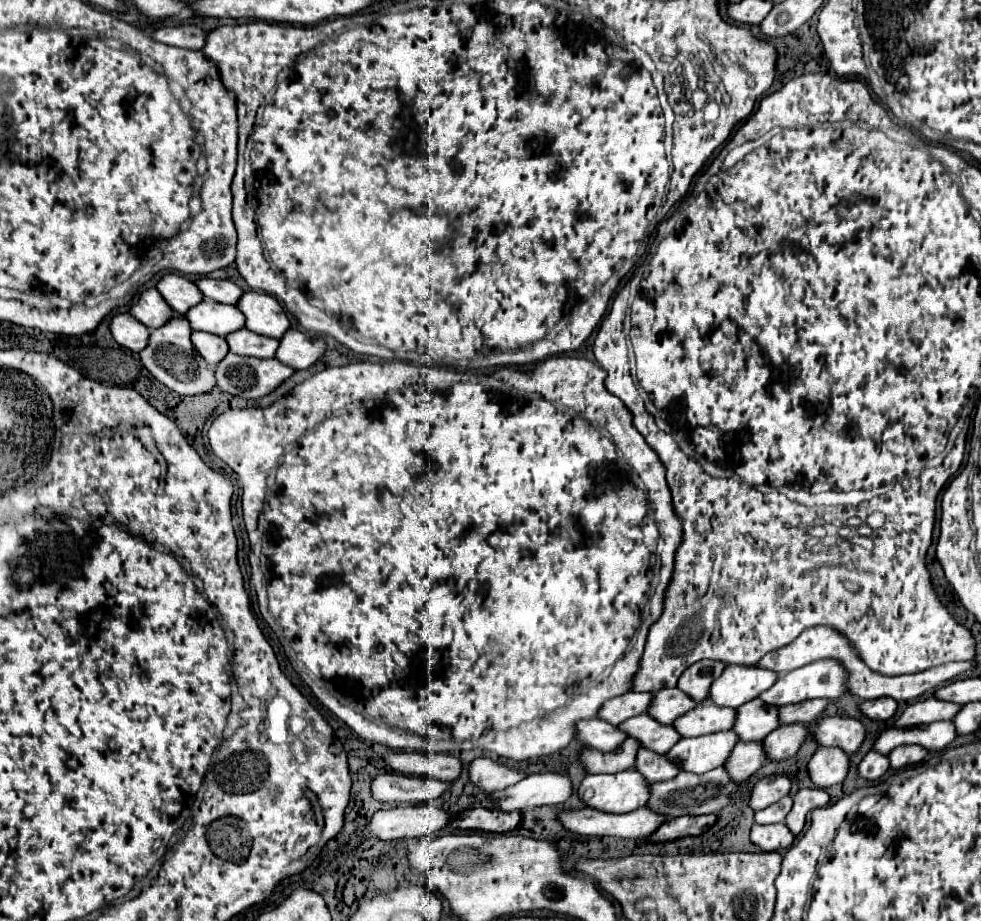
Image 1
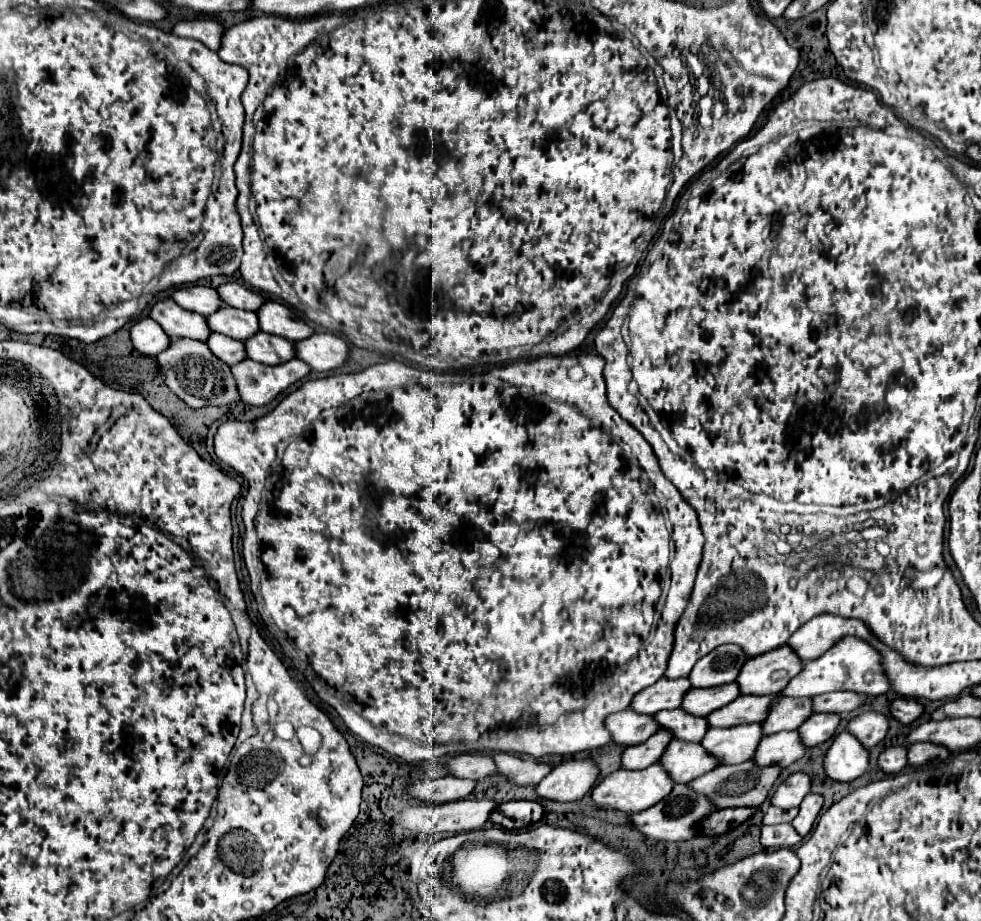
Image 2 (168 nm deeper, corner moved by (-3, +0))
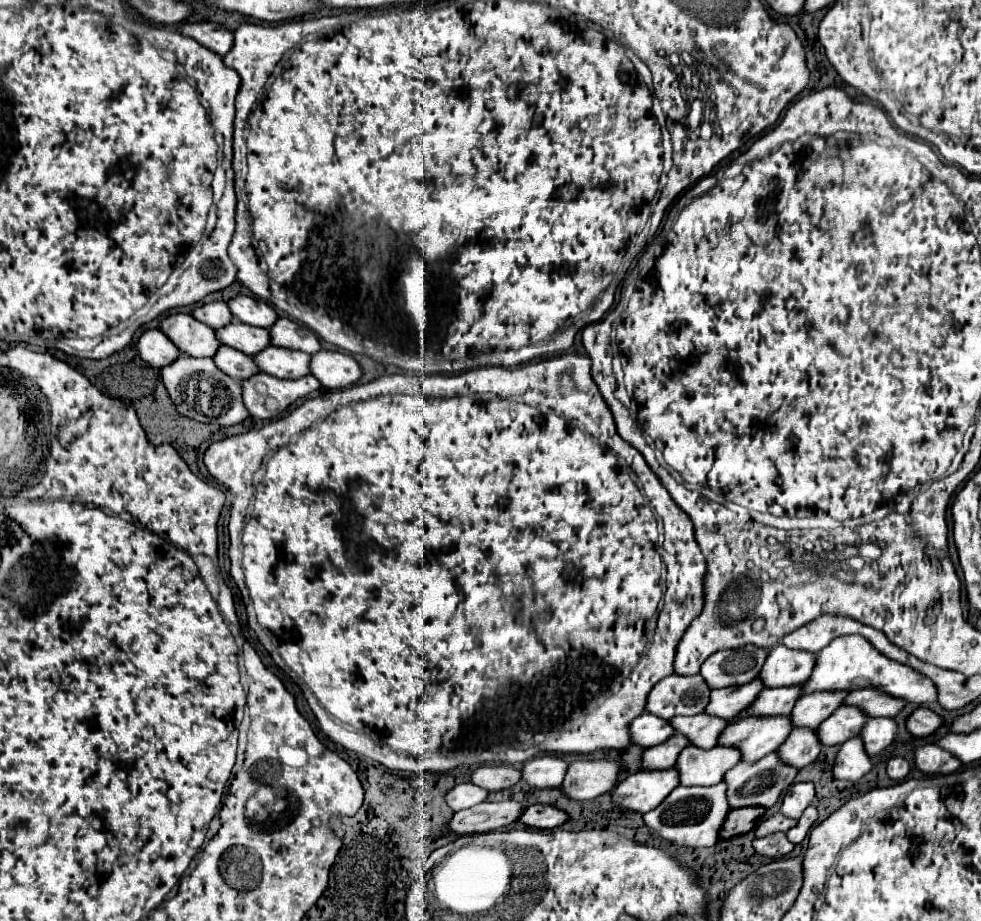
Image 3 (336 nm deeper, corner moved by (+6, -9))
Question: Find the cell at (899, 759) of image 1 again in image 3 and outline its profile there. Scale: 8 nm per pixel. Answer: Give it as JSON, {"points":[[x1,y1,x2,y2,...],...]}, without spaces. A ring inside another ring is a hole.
{"points":[[925,744,915,750,915,766,925,774,953,774,961,768,959,758,937,744]]}

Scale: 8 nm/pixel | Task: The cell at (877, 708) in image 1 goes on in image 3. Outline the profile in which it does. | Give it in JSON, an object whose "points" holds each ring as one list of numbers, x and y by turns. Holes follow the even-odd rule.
{"points":[[917,708,909,720,907,720,907,730,913,734,913,736,919,736,919,738,925,738,925,736,931,736,935,734,941,726,945,724,943,716,927,710,927,708]]}

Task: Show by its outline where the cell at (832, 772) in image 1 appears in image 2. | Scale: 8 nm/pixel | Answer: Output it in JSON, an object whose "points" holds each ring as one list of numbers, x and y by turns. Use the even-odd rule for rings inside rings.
{"points":[[842,731,834,737,826,751,822,767,830,779,848,783,868,769,868,751,860,745,860,741,856,741,856,737]]}

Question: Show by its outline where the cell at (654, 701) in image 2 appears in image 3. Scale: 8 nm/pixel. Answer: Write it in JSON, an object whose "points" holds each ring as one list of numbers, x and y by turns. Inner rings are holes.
{"points":[[671,674,663,678,647,698,647,712,661,718,693,716,707,708,711,688,701,674,679,676]]}

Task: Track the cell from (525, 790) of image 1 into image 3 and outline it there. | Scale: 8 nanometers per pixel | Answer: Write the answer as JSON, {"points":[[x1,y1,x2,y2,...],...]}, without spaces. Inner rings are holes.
{"points":[[577,760,569,766,561,790,575,800,593,800,615,788,623,768,621,760]]}

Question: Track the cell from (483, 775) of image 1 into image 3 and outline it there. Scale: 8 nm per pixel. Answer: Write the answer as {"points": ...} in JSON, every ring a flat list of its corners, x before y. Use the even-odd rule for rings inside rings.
{"points":[[555,754,539,756,523,766,523,780,535,788,559,788,567,774,569,762]]}

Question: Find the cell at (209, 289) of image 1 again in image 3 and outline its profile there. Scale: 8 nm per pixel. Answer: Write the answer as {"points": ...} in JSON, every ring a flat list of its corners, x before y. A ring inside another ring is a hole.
{"points":[[237,296,237,298,229,300,227,304,229,304,233,316,237,320,241,320,243,324,271,328,273,322,279,318,279,314,277,314,277,310,273,306,269,306,263,300,251,298,251,296]]}

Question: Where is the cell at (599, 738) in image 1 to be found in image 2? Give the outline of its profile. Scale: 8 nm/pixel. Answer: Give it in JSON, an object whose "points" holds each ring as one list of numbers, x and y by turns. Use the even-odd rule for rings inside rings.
{"points":[[630,709,608,715,604,725,612,733,612,741,624,747,644,743,652,733,660,729,650,715,640,715]]}

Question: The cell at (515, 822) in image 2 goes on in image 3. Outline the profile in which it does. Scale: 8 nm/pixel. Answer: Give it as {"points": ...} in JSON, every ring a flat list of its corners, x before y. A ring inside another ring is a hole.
{"points":[[551,804,529,806,523,812,523,816,519,818,521,824,525,824,529,828,537,828,537,830,553,830,553,828,563,826,567,820,569,820,569,816]]}

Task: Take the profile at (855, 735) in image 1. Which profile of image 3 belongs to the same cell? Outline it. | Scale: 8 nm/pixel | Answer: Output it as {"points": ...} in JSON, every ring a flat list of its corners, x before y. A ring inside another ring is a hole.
{"points":[[869,718,861,730,865,750,869,756,881,754,897,738,897,722,893,718]]}

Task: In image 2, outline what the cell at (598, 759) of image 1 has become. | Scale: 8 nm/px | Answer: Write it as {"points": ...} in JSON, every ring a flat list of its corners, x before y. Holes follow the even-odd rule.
{"points":[[658,729,648,741,644,741,640,745,626,747,622,751,622,767,624,769,646,769,652,763,658,763,660,755,670,739,672,739,670,731]]}

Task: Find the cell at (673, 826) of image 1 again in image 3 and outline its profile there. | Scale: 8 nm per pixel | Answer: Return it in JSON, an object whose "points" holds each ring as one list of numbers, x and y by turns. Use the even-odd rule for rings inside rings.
{"points":[[747,806,747,808,735,808,727,814,727,820,721,828,721,838,733,838,739,834,747,834,753,830,753,826,759,822,759,818,767,810,761,806]]}

